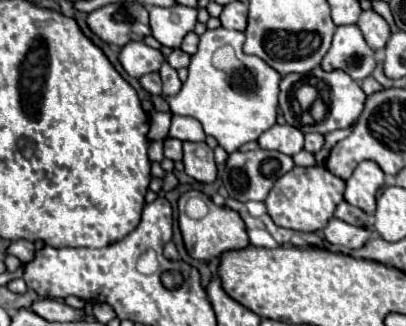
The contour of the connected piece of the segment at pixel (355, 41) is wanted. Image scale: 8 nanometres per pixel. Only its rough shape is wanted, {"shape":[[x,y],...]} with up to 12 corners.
{"shape":[[338,26],[322,68],[356,82],[372,74],[374,50],[358,26]]}

